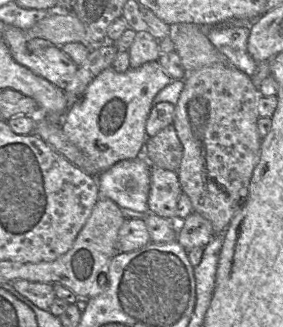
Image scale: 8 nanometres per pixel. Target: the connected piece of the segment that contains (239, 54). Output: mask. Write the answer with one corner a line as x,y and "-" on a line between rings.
218,25
205,28
209,42
238,70
252,76
257,62
247,51
250,26

